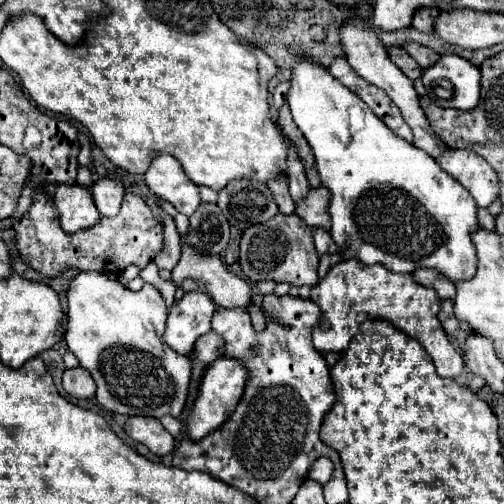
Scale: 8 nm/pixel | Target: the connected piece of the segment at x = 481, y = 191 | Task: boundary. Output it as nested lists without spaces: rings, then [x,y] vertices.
[[[446,148],[442,156],[436,158],[440,168],[458,180],[476,200],[478,206],[486,208],[498,198],[498,178],[492,166],[472,150],[452,150]]]

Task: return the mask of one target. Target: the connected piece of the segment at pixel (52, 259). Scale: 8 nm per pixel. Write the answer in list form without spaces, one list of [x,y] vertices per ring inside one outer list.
[[[36,192],[32,208],[28,210],[28,214],[24,214],[20,224],[16,224],[16,232],[16,242],[22,258],[28,266],[42,272],[44,276],[56,276],[68,268],[118,274],[130,264],[138,264],[140,268],[144,268],[162,250],[162,222],[150,212],[144,200],[132,192],[124,196],[118,216],[100,218],[96,226],[76,234],[66,234],[60,230],[56,208],[52,208],[52,202],[46,198],[44,192]]]

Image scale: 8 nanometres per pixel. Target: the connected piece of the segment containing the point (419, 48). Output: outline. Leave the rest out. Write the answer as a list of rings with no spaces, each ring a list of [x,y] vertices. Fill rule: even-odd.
[[[406,42],[404,44],[404,50],[422,66],[426,68],[428,64],[434,64],[438,60],[438,54],[434,50],[430,50],[428,46],[422,46],[422,44],[416,44],[416,42]]]

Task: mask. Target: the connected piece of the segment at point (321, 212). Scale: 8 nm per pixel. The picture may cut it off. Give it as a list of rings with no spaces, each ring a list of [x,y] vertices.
[[[310,188],[308,194],[296,202],[296,214],[308,224],[308,226],[322,226],[328,230],[328,190]]]

